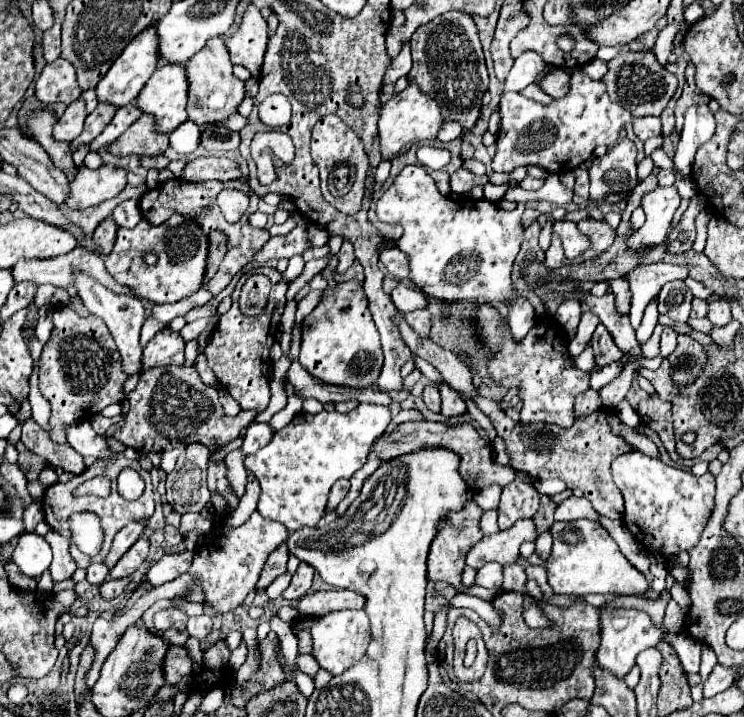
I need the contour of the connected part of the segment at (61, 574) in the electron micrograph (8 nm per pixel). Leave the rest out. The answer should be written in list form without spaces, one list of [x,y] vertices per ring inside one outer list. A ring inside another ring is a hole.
[[[48,531],[44,538],[51,546],[53,552],[52,565],[50,565],[50,575],[52,579],[58,583],[58,581],[64,581],[64,579],[70,579],[76,571],[76,561],[70,557],[68,553],[68,545],[70,541],[66,541],[60,533],[56,531]]]

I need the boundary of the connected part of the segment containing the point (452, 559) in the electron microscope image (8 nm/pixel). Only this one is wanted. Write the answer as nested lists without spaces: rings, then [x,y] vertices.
[[[474,501],[466,503],[466,509],[462,509],[462,513],[450,513],[450,517],[442,523],[442,529],[440,529],[436,541],[432,541],[432,547],[430,547],[430,553],[428,553],[428,579],[430,581],[446,581],[459,593],[482,597],[482,599],[492,599],[497,590],[484,589],[478,585],[465,588],[461,583],[464,557],[478,543],[478,539],[482,539],[482,533],[478,529],[480,517],[482,517],[482,511],[478,509],[478,505],[474,505]]]

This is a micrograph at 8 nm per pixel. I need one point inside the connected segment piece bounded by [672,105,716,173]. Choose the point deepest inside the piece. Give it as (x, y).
(699, 125)

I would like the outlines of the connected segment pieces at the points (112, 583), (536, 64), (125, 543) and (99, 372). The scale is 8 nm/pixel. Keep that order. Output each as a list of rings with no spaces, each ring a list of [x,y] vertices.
[[[124,577],[124,579],[108,579],[108,581],[102,585],[102,597],[104,597],[104,599],[112,599],[112,597],[122,595],[128,583],[130,583],[128,577]]]
[[[526,51],[522,53],[522,57],[518,57],[506,77],[506,87],[504,91],[522,91],[524,87],[528,87],[530,83],[536,81],[538,73],[542,71],[550,71],[552,67],[542,59],[540,53],[534,51]]]
[[[138,519],[138,521],[132,521],[128,523],[116,537],[114,537],[114,543],[112,543],[112,549],[110,549],[110,555],[106,557],[106,565],[108,567],[114,567],[116,561],[144,535],[144,529],[148,525],[148,519]]]
[[[62,305],[54,309],[52,337],[44,345],[40,357],[40,391],[52,405],[48,433],[54,443],[66,443],[66,437],[62,437],[62,425],[66,425],[66,421],[88,419],[90,415],[100,413],[106,405],[124,399],[122,383],[126,381],[126,375],[122,375],[120,365],[114,363],[118,361],[118,355],[114,339],[100,317],[80,317]]]

